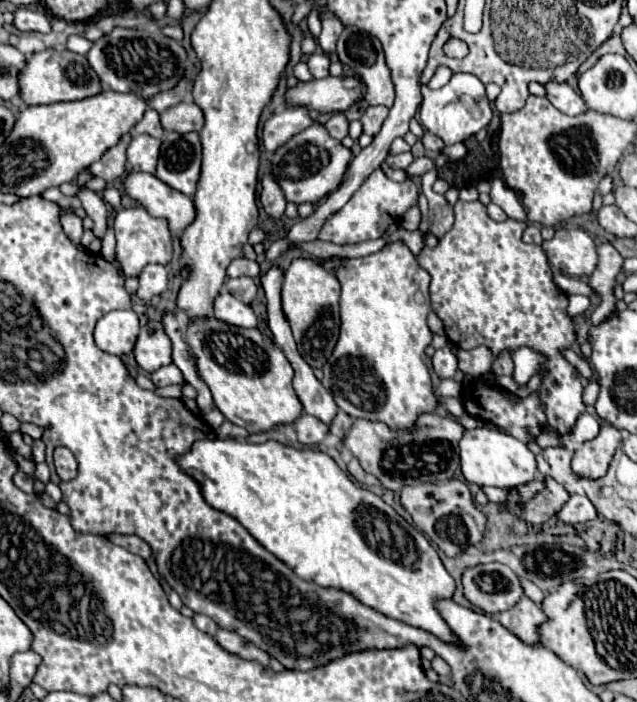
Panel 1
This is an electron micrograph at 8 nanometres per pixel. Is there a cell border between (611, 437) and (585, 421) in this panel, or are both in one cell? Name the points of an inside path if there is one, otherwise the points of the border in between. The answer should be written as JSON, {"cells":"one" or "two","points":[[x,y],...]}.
{"cells":"two","points":[[573,450],[577,449],[578,447],[581,447],[585,442],[593,440],[593,438],[596,438],[599,435],[601,421]]}

